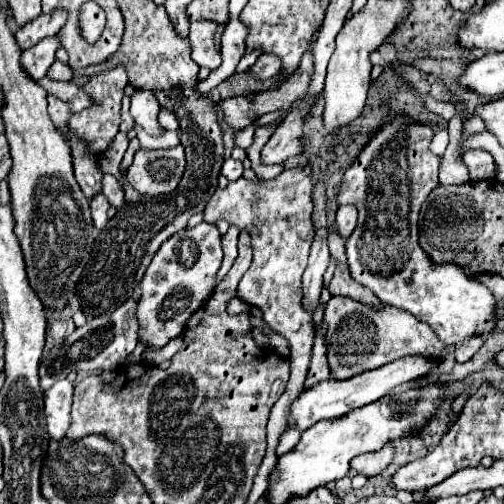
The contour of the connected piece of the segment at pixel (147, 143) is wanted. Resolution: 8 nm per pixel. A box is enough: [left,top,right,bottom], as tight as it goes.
[133,125,179,149]

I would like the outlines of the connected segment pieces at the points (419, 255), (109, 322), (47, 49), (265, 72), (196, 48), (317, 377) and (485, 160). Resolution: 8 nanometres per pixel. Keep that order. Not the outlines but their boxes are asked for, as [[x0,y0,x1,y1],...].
[[337,117,497,345],[39,299,137,391],[21,37,61,81],[251,55,281,79],[191,21,221,71],[305,331,331,387],[465,149,495,181]]

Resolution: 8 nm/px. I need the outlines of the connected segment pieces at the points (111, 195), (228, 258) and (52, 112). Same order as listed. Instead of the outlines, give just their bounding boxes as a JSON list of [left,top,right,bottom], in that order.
[[103,175,125,209],[217,225,239,281],[47,95,69,129]]

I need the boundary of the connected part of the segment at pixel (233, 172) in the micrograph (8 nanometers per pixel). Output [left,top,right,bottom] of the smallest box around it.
[221,159,243,181]

